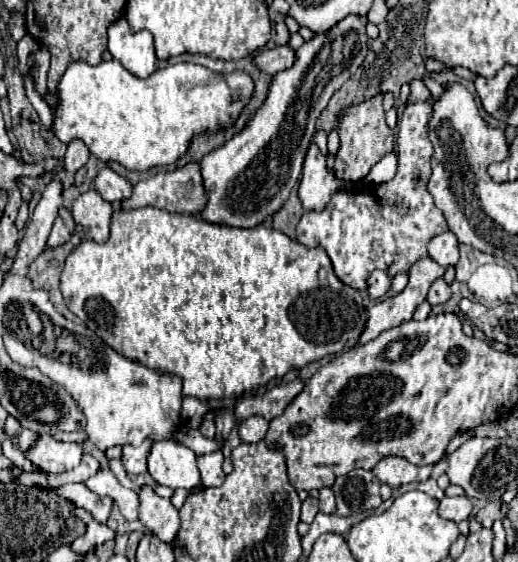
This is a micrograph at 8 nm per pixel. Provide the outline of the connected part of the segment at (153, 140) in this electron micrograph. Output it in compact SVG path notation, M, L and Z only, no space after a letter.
M117 59L101 61L99 65L75 61L67 67L57 87L59 105L55 109L55 135L65 145L73 139L81 139L87 149L101 161L117 161L129 171L149 171L153 167L177 163L187 153L195 135L225 131L251 101L253 89L253 77L245 71L213 73L207 67L195 63L167 65L165 69L157 69L151 77L139 79L129 73Z

